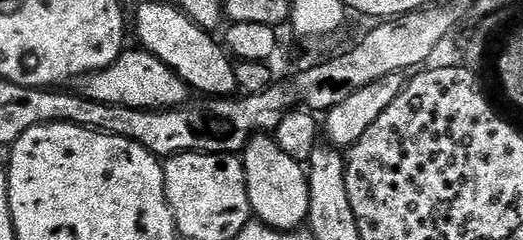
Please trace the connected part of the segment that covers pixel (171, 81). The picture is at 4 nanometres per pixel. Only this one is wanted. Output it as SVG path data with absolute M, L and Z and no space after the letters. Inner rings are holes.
M126 49L107 69L84 76L80 84L82 87L79 87L80 94L91 101L144 111L170 111L173 107L183 107L190 102L191 88L170 67L163 65L163 61L159 61L159 57L151 52L136 50Z

